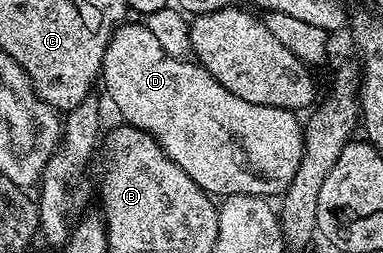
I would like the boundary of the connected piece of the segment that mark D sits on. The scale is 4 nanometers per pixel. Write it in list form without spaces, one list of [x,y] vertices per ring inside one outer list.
[[[127,21],[114,31],[108,52],[104,52],[100,82],[106,85],[107,96],[122,113],[121,121],[151,134],[166,155],[180,164],[205,194],[251,194],[270,200],[273,194],[281,196],[286,193],[288,184],[292,184],[292,176],[296,176],[296,170],[300,168],[304,126],[295,111],[252,104],[233,95],[197,61],[174,58],[164,52],[141,21]]]

